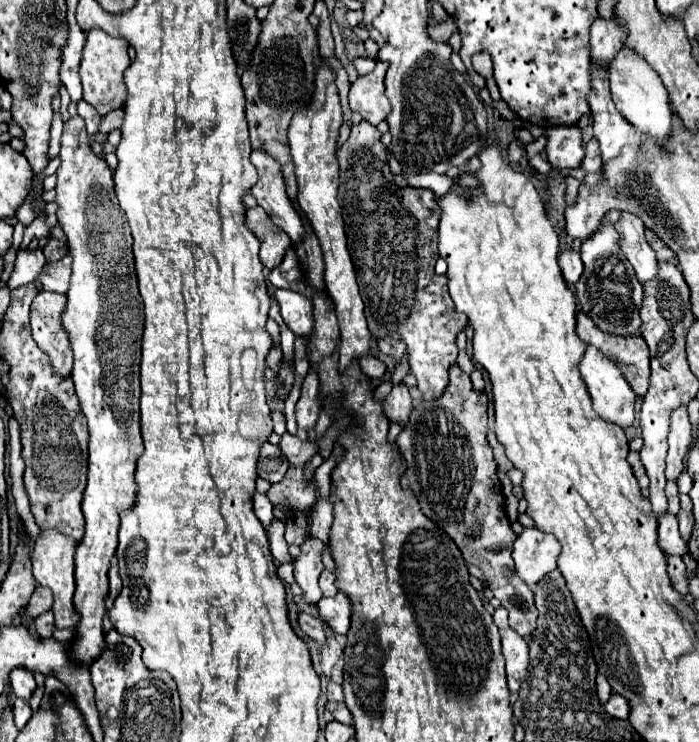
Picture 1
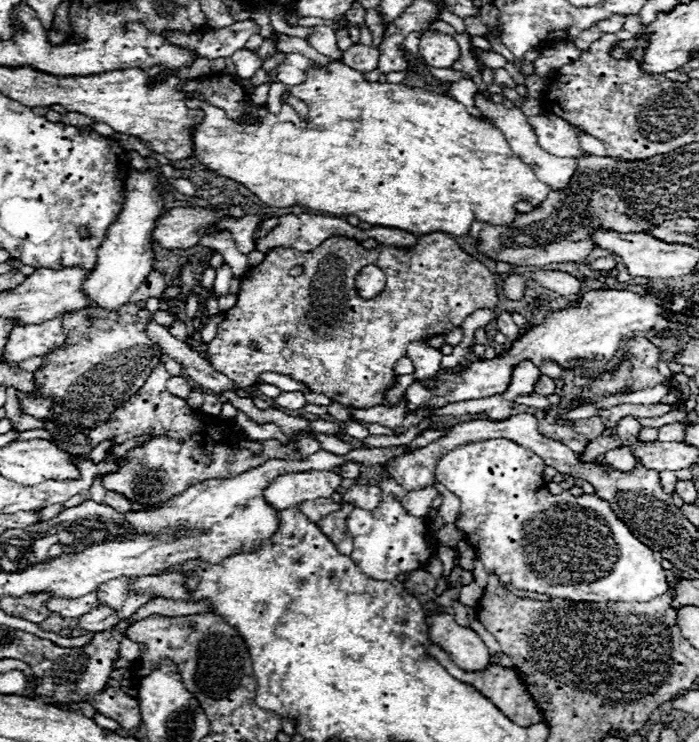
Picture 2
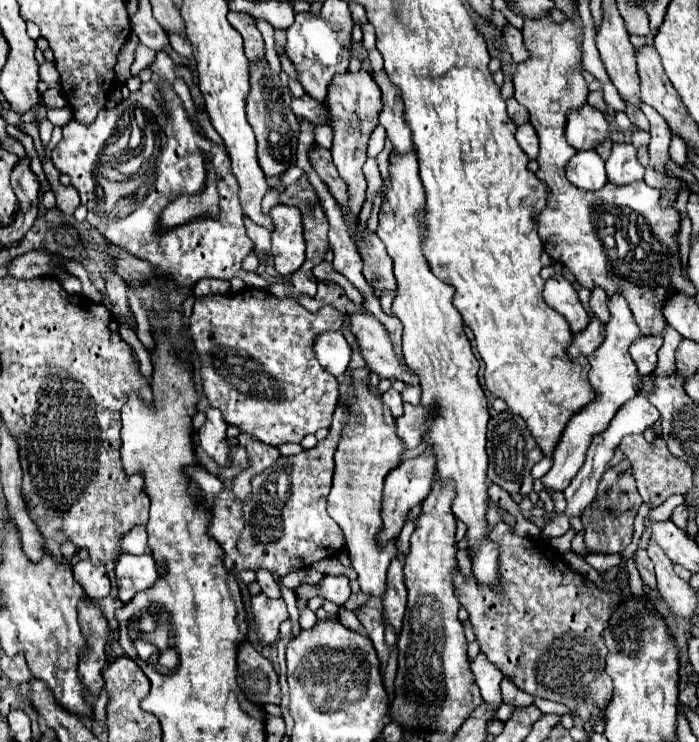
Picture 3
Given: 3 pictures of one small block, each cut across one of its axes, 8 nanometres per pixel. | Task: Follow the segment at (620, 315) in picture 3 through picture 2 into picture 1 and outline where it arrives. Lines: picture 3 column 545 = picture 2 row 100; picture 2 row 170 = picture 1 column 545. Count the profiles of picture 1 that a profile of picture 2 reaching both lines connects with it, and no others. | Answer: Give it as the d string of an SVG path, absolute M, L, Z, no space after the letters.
M524 528L514 542L516 574L526 584L536 584L556 568L560 544L552 534L544 534L538 528Z

